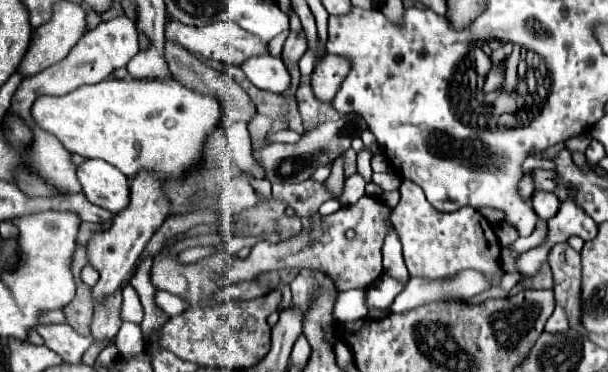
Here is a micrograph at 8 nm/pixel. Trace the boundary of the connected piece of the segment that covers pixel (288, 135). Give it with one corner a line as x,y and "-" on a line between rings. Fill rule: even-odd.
283,129
282,133
275,133
271,137
267,138
269,143
280,142
280,143
296,143
301,138
301,134
294,132
290,129

